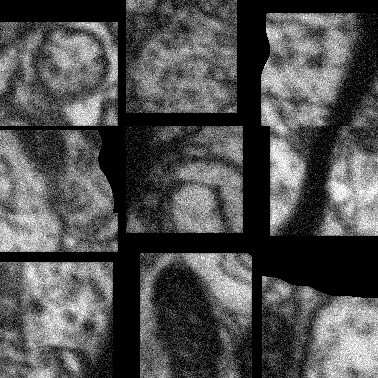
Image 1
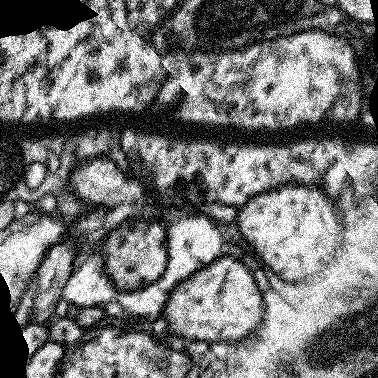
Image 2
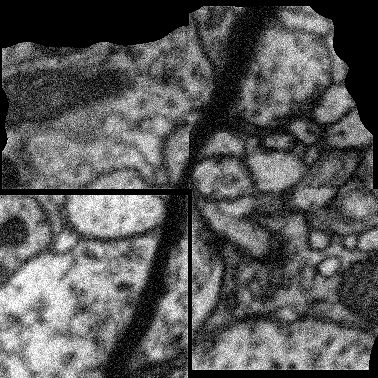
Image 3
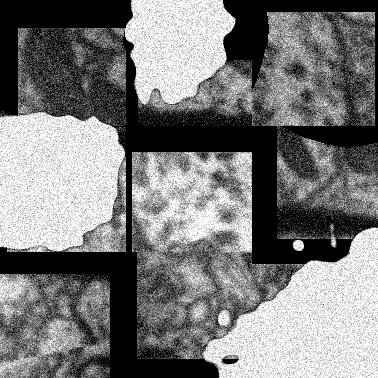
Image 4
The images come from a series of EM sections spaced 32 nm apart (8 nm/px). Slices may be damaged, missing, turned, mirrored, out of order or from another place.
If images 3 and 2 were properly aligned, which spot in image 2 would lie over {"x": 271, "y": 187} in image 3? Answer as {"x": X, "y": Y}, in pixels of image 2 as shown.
{"x": 92, "y": 265}

